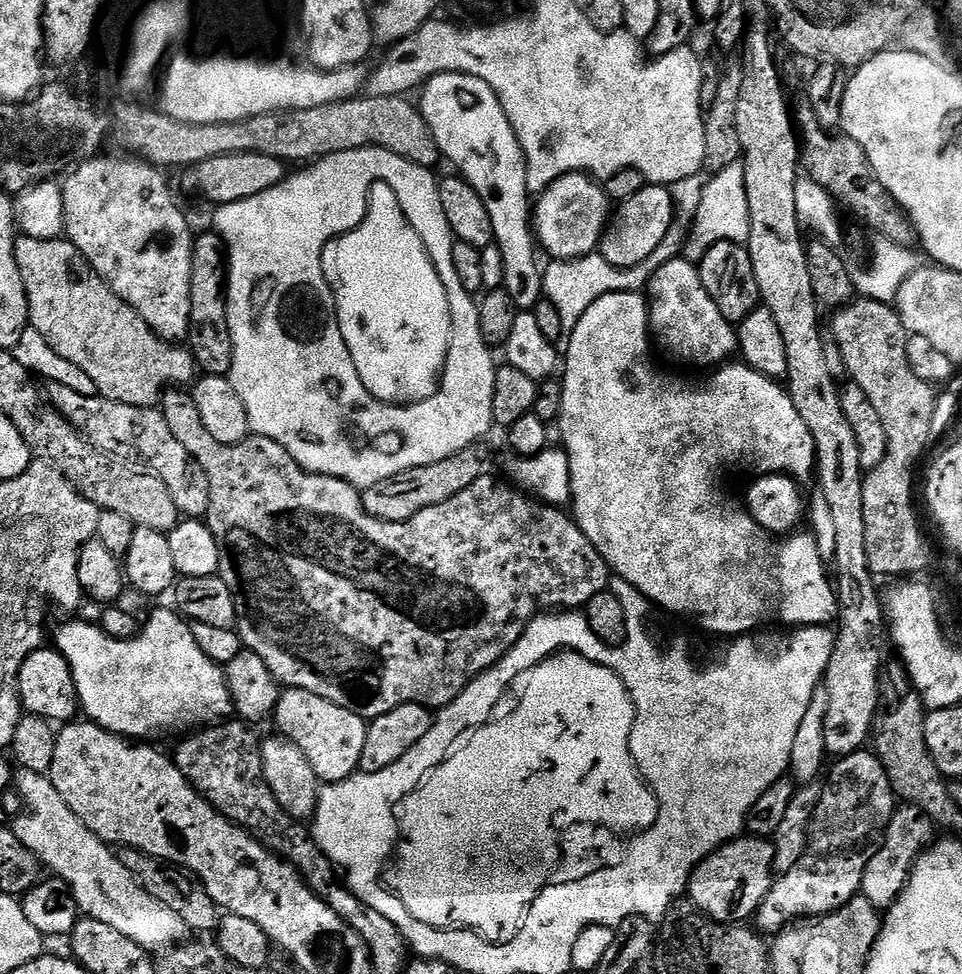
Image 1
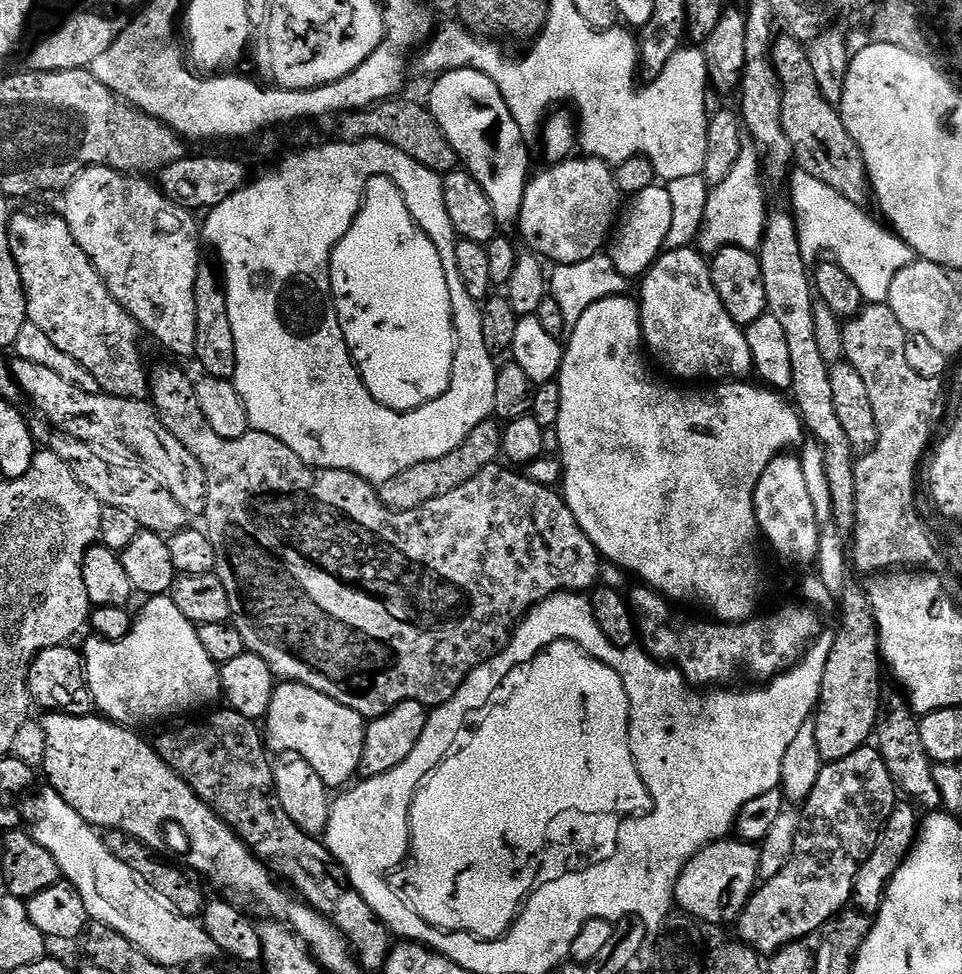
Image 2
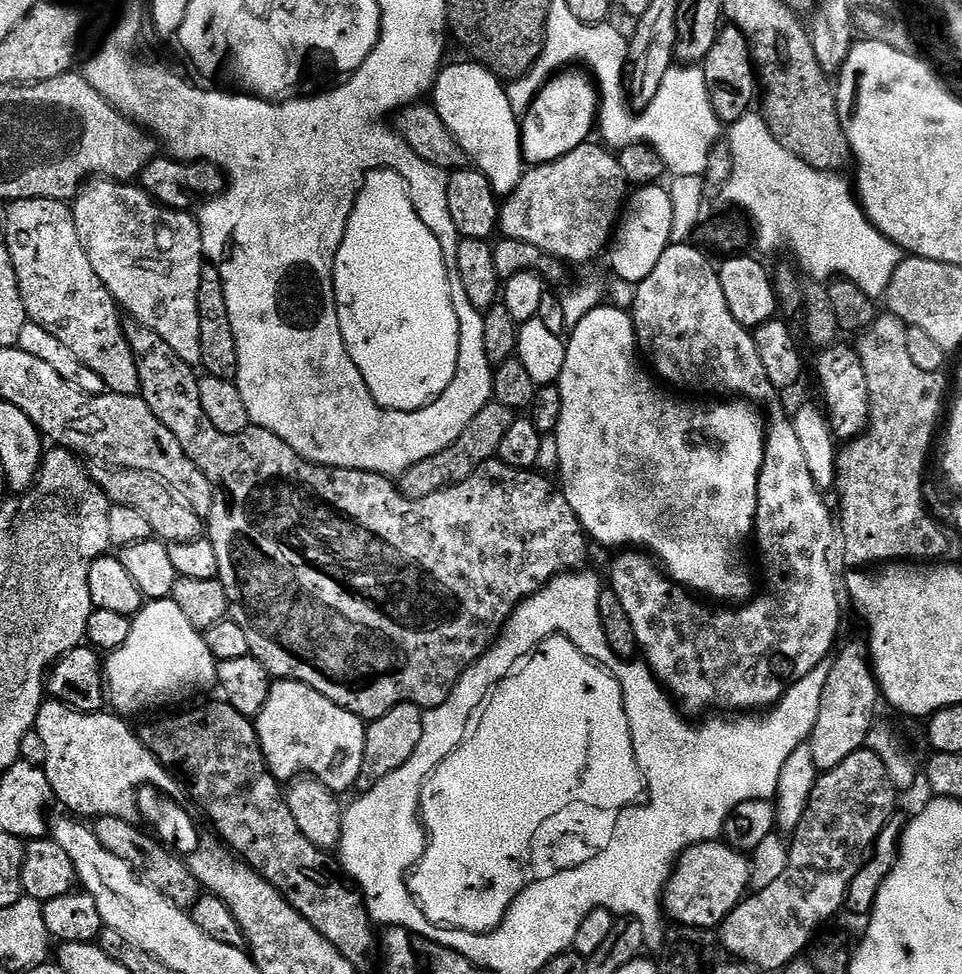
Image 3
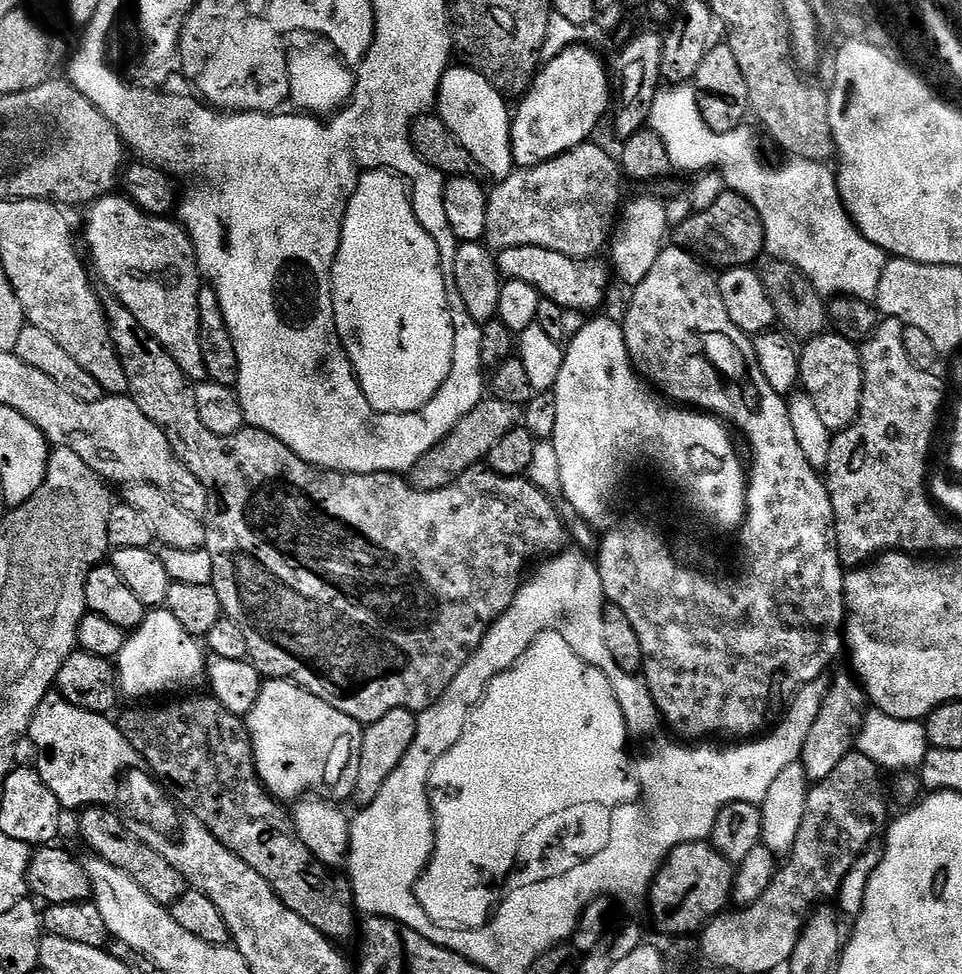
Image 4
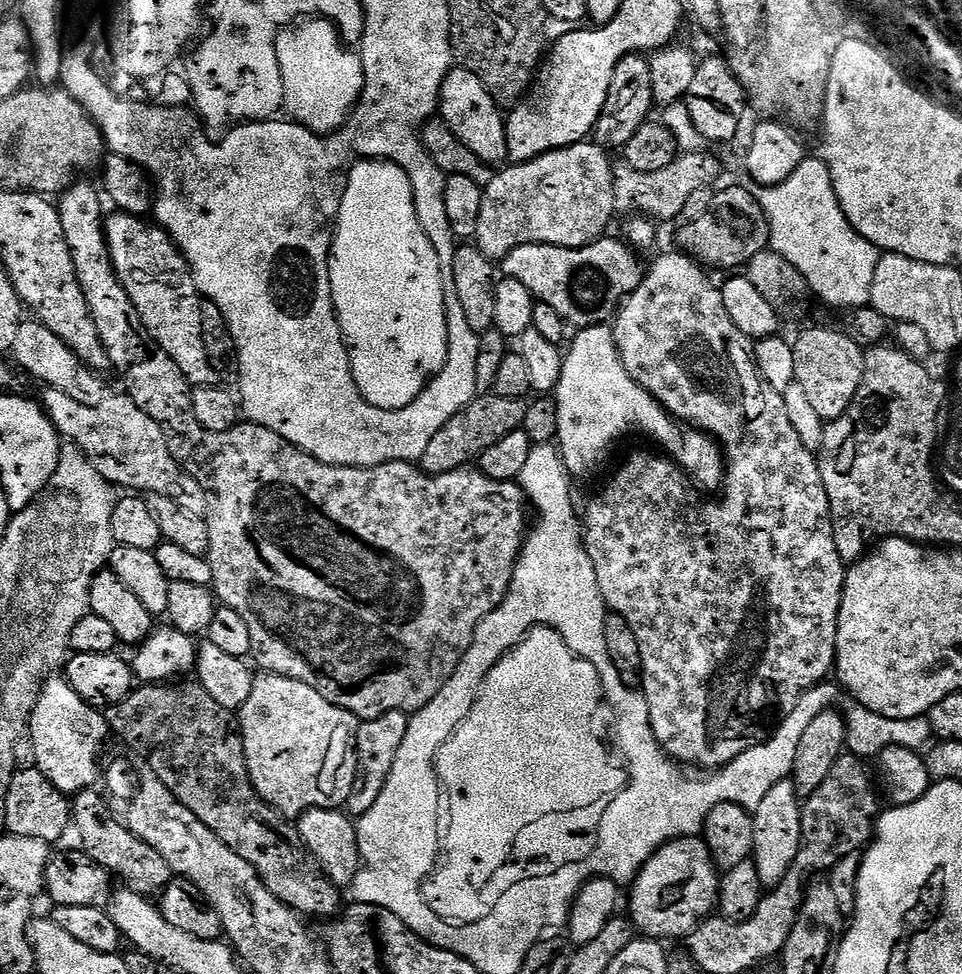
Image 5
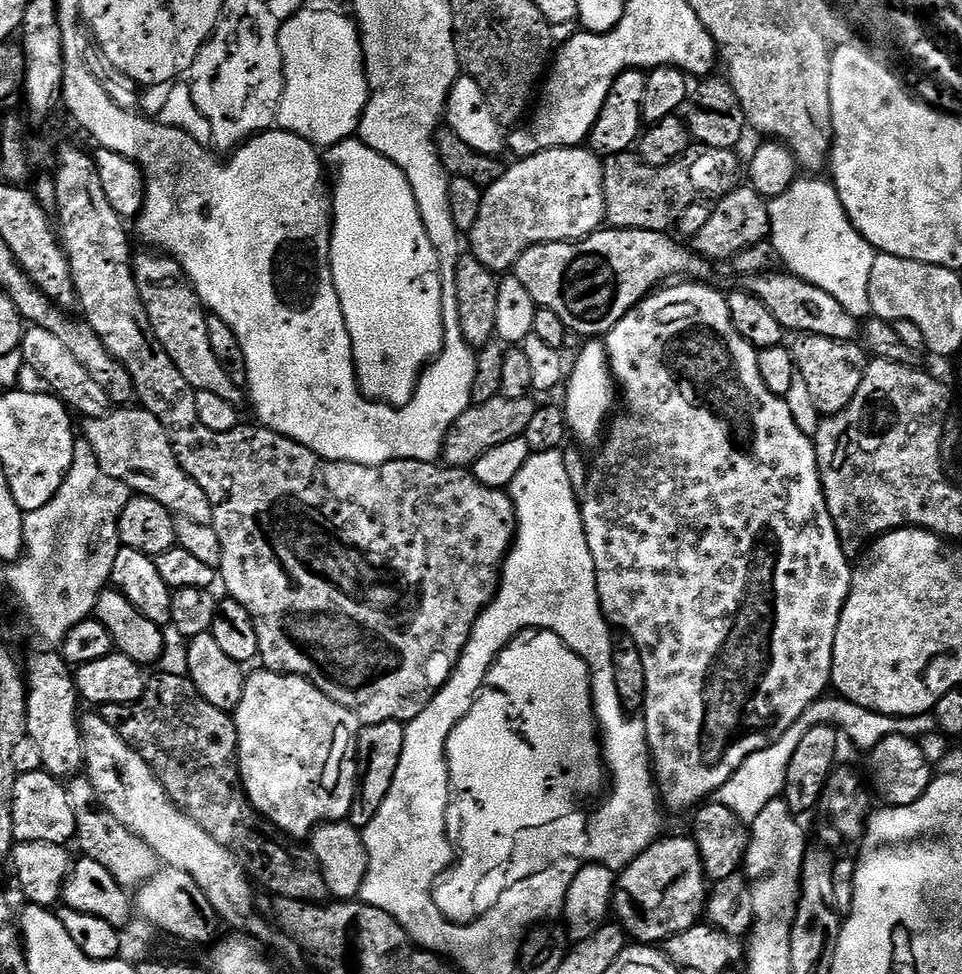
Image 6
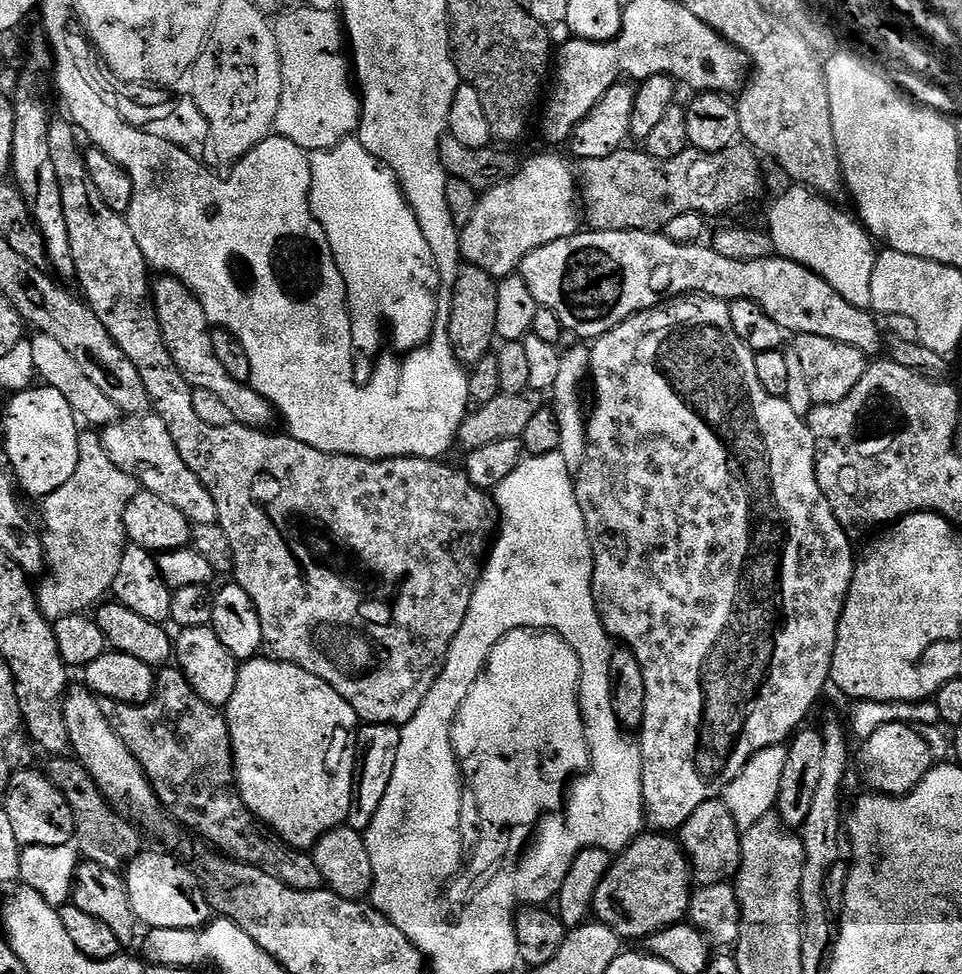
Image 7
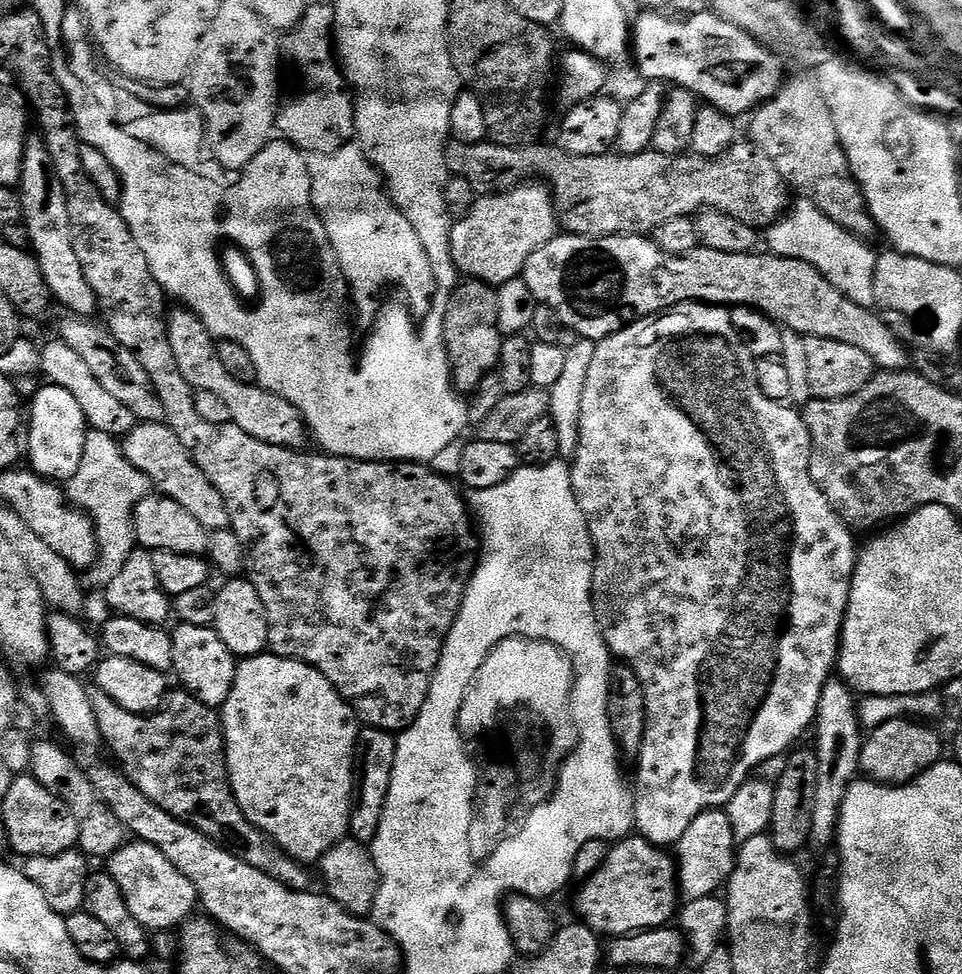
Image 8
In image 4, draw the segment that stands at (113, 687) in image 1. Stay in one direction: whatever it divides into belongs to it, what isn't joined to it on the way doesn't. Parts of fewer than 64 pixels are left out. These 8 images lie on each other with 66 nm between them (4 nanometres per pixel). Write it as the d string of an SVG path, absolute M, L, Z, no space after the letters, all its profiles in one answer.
M161 606L149 611L135 629L125 639L124 649L118 657L118 683L125 697L133 696L133 701L144 702L147 696L160 696L163 692L176 694L179 688L188 688L205 679L206 652L201 641L189 634L182 622L167 607Z

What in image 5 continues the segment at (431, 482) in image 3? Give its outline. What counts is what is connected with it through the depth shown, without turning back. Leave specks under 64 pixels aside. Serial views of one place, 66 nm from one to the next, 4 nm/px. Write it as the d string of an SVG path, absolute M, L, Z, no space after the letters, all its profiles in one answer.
M495 394L477 395L457 416L450 418L450 422L446 422L446 426L442 426L442 430L438 430L434 438L430 438L430 446L426 446L426 450L420 455L419 467L437 476L475 465L482 453L494 446L494 442L499 442L506 438L506 434L523 428L528 405L527 399L502 398Z

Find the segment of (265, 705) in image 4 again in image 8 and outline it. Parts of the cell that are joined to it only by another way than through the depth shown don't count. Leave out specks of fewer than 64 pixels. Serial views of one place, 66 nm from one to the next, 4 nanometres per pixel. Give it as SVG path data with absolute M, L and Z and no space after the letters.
M261 654L241 659L236 665L236 677L234 686L230 690L230 698L226 698L224 707L220 712L220 721L224 724L224 749L226 750L226 762L228 763L228 777L234 790L234 798L238 806L242 806L242 814L258 830L262 830L290 858L305 866L315 865L336 843L349 835L348 823L352 813L350 793L354 788L354 757L356 754L356 738L360 734L361 725L358 723L356 711L347 700L340 697L340 692L318 670L300 660L287 660L284 656L275 654Z

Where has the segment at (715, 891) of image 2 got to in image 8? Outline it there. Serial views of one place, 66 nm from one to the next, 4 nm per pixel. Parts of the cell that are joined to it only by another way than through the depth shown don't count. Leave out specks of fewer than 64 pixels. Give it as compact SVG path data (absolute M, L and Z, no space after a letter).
M629 834L622 840L615 841L608 849L606 862L596 873L579 885L580 893L576 896L576 912L579 923L594 930L601 937L615 938L631 932L645 932L647 928L663 928L668 920L678 912L678 881L676 861L665 849L659 848L649 840L643 840L639 834Z

